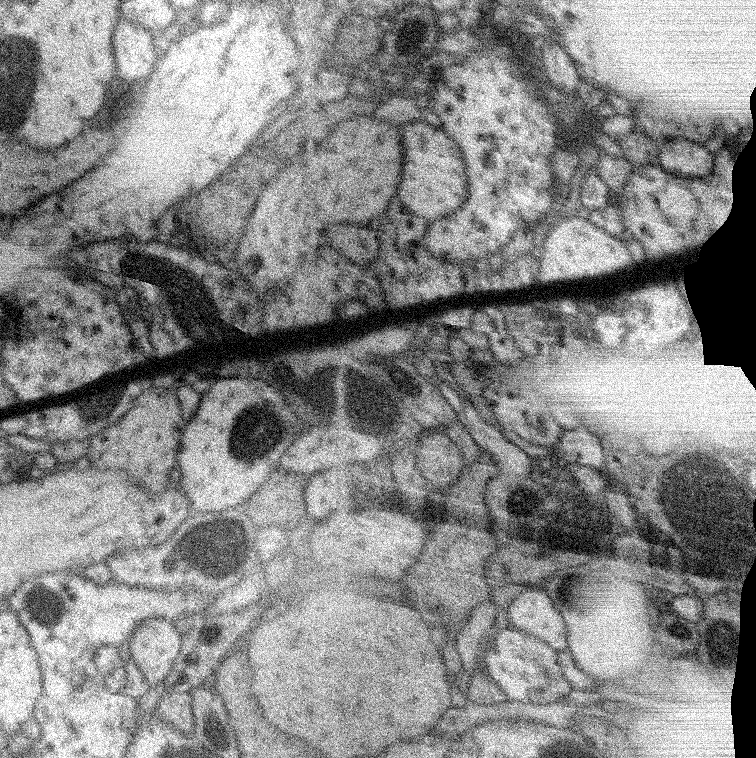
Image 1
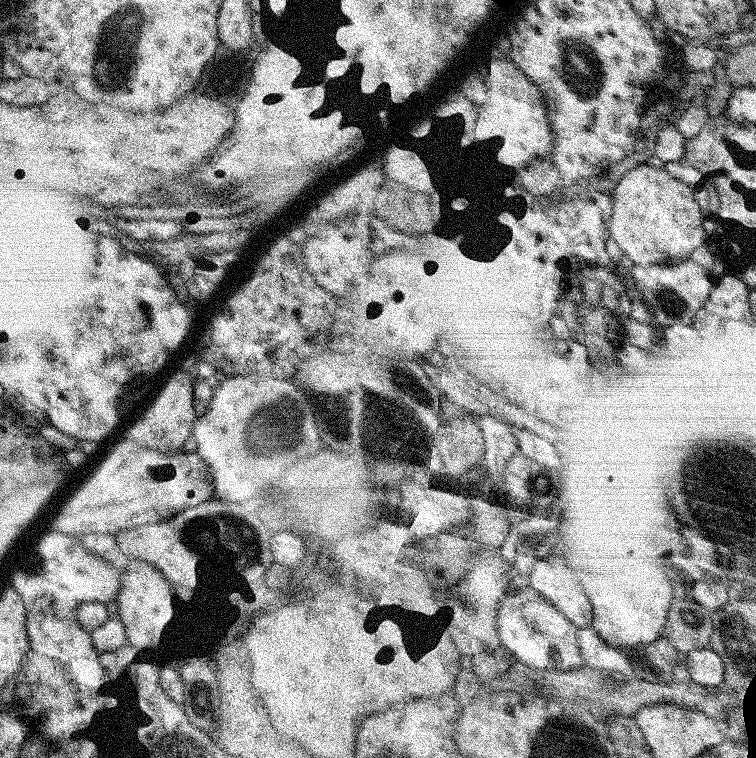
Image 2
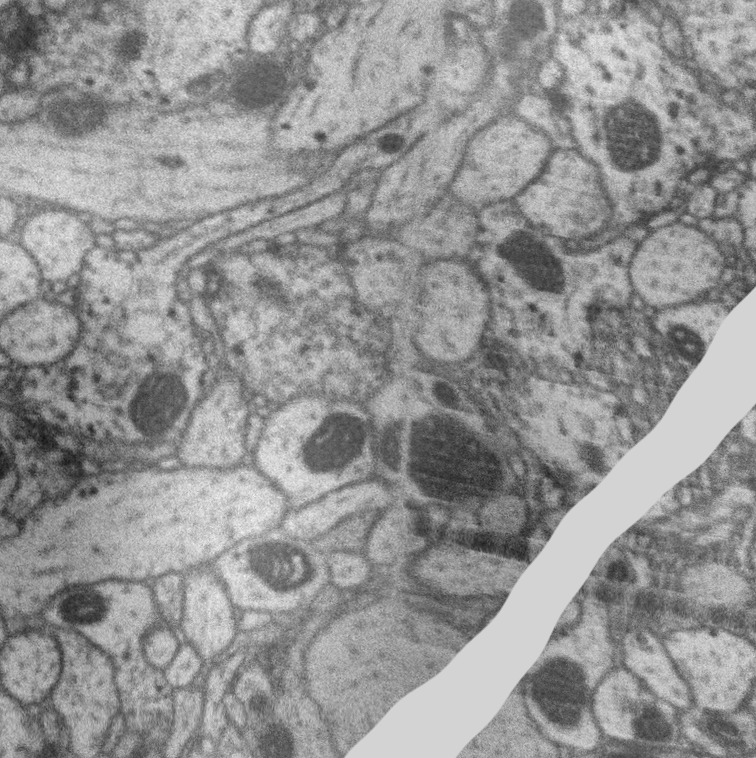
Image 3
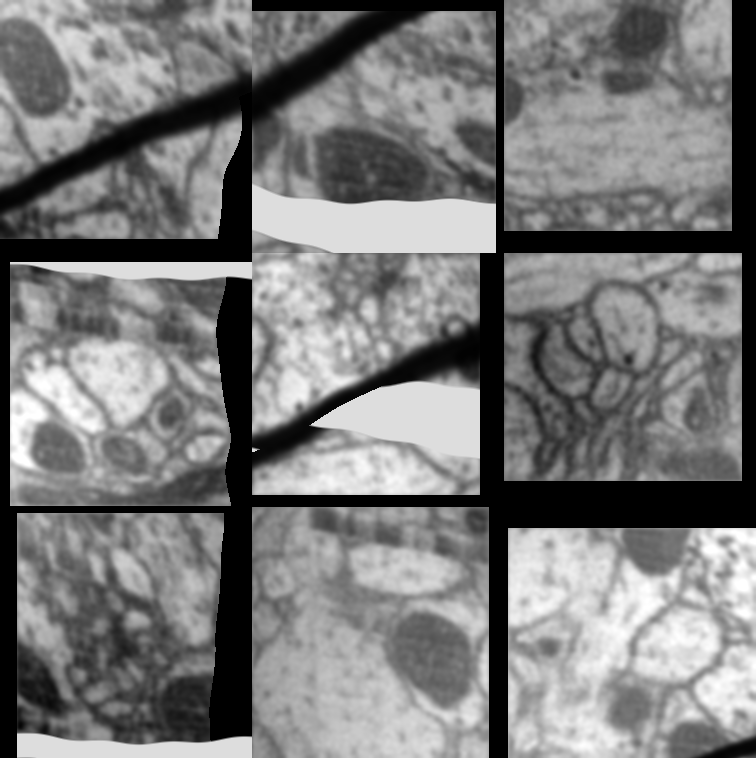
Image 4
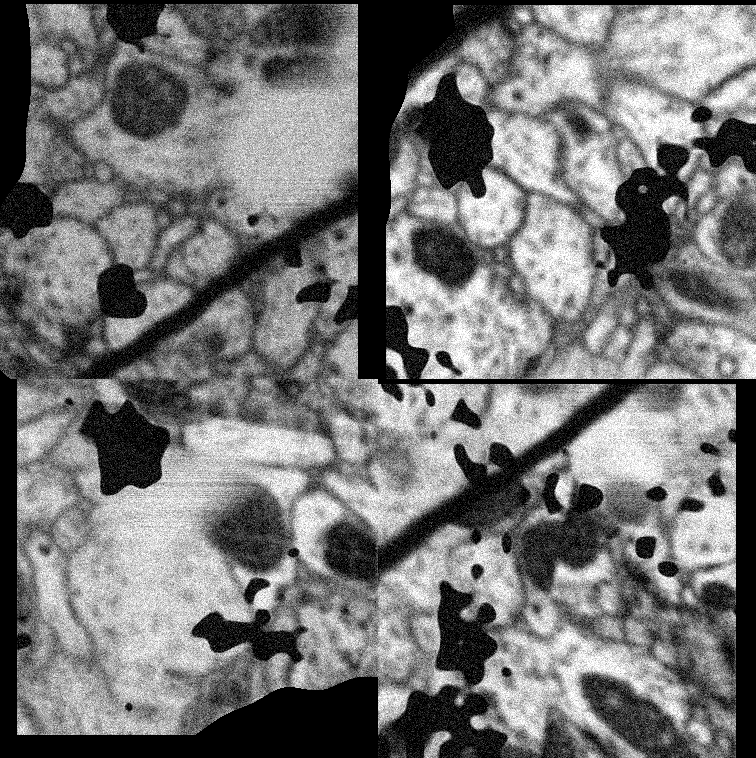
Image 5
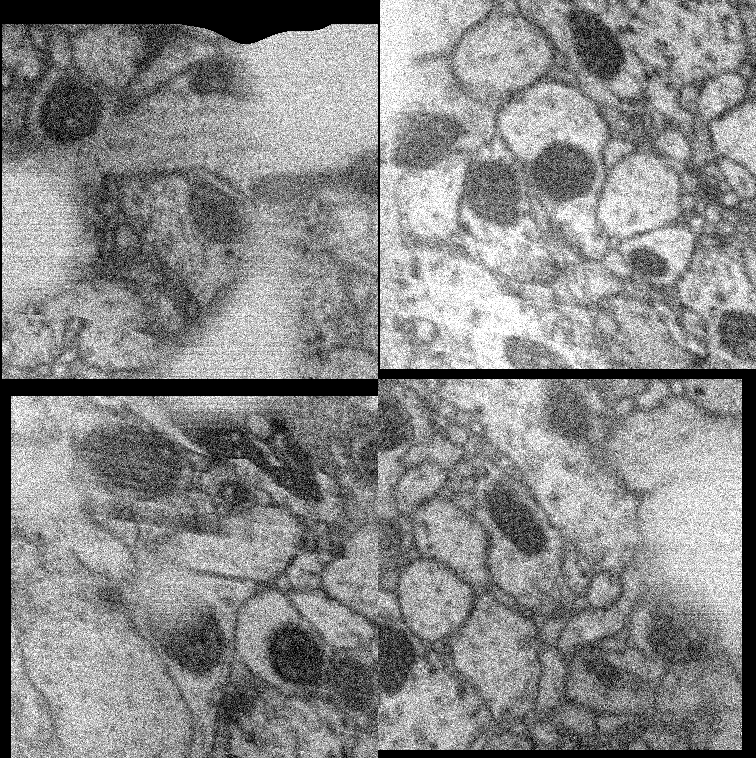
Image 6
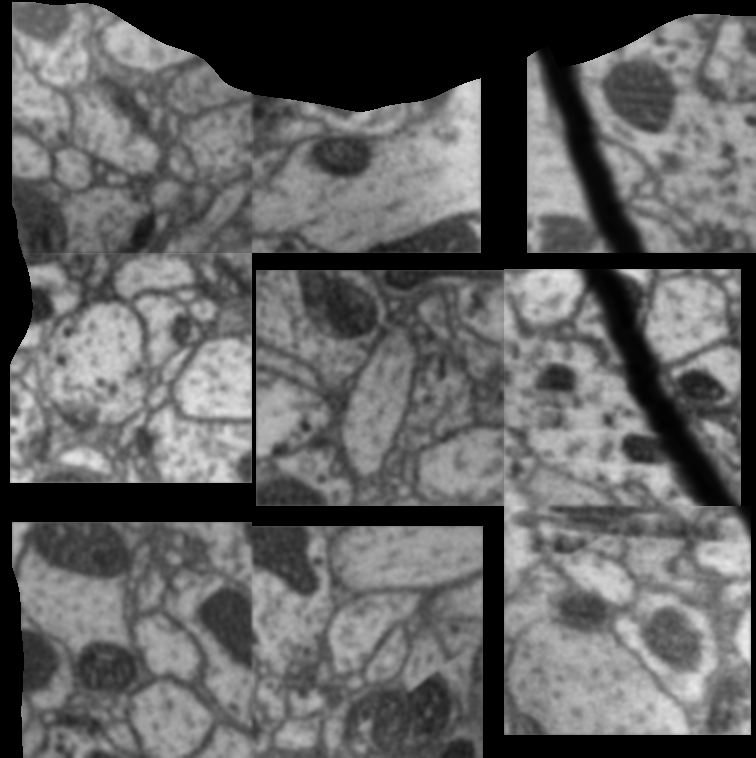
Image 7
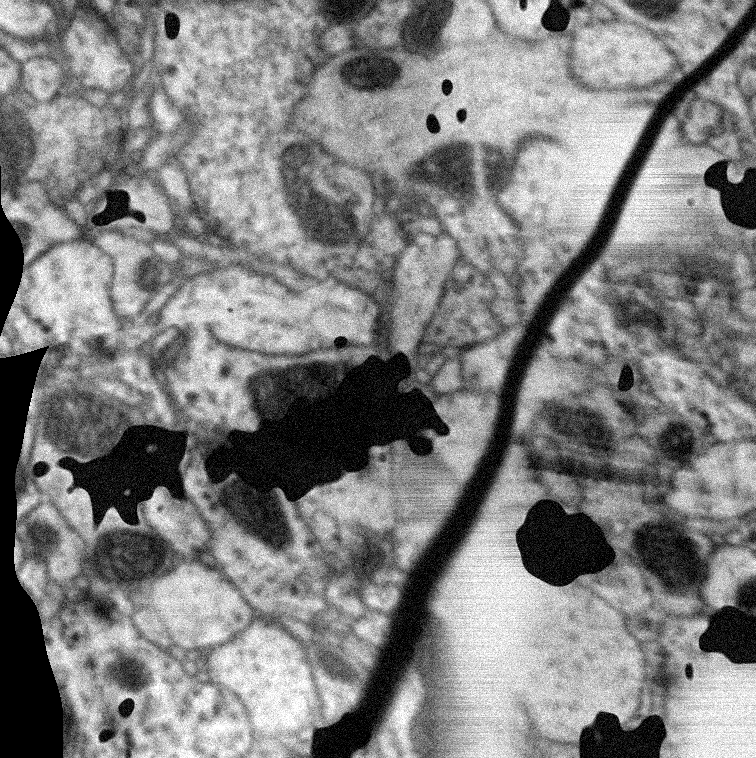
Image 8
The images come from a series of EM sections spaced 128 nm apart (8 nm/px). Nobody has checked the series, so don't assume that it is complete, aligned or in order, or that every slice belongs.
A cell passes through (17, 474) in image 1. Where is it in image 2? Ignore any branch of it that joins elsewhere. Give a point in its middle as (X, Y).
(18, 453)

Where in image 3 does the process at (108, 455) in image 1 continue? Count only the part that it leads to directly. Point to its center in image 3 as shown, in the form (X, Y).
(216, 436)

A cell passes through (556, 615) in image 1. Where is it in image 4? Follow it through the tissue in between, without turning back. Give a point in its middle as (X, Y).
(54, 381)

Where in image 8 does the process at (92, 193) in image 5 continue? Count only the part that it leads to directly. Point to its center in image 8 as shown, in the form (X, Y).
(141, 203)

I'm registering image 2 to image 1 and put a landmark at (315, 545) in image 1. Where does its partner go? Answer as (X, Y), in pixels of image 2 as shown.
(321, 553)

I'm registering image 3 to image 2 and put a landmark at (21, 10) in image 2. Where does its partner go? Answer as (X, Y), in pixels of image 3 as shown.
(18, 27)

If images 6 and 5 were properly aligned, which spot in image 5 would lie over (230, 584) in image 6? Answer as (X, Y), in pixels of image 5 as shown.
(287, 476)

